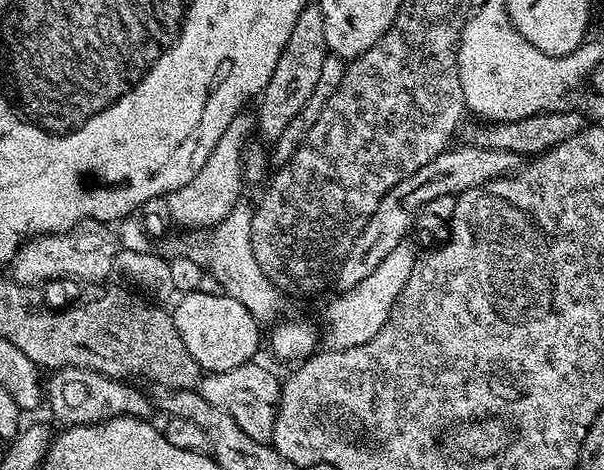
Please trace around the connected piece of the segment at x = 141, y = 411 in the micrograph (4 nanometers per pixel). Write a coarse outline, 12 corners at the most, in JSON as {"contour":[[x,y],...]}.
{"contour":[[57,368],[46,408],[61,425],[151,417],[132,382]]}

